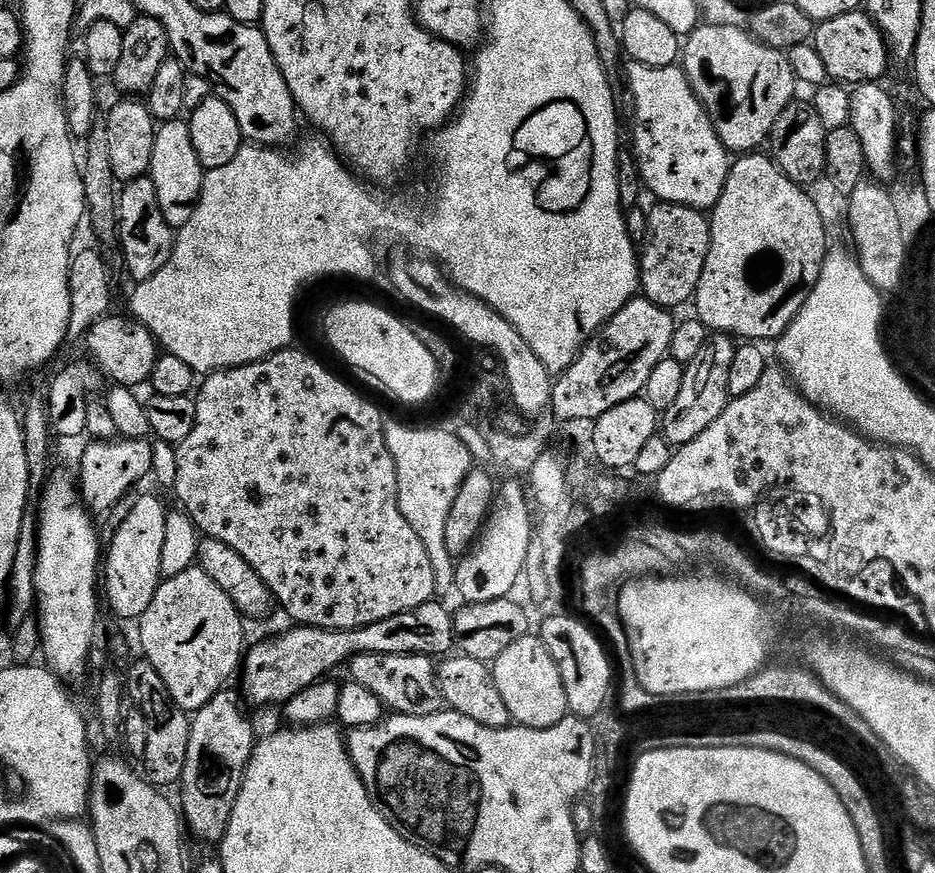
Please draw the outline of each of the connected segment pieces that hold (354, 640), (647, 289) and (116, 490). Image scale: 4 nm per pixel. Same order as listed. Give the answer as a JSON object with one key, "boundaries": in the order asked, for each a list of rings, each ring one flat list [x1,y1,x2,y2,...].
{"boundaries":[[[429,602,409,612,394,614,394,618,382,618,382,622,374,622,365,628,337,630,292,626,289,632,273,640,264,640,253,648,251,645,242,661,243,699,256,708,264,708,267,704,286,705,294,694,302,694,306,686,314,686,318,681,331,677,335,668,343,664,345,667,353,656,362,654,447,657,458,644,456,622,451,611,448,613,436,603,440,602]],[[681,204,655,205,648,213,648,229,642,241,640,287,643,299,669,310,677,310,691,301,698,290,706,258,710,254,712,225,699,208]],[[113,439,90,445,80,460,78,487,84,507,93,514,110,511,152,468,152,448,147,439]]]}

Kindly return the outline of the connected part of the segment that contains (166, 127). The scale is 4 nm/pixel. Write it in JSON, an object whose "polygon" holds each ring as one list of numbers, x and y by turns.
{"polygon":[[187,119,163,121,156,129,150,175,154,190,158,190,158,206,162,206,162,218,166,218,173,230,186,226,186,222,194,218,194,210,202,194,205,171,194,151,194,138,190,138]]}

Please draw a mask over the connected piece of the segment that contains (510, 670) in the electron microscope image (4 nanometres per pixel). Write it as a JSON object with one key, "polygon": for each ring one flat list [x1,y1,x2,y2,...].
{"polygon":[[529,634,506,646,491,669,494,682,517,725,525,728,549,728,569,715,562,674,558,674,558,666,539,635]]}

